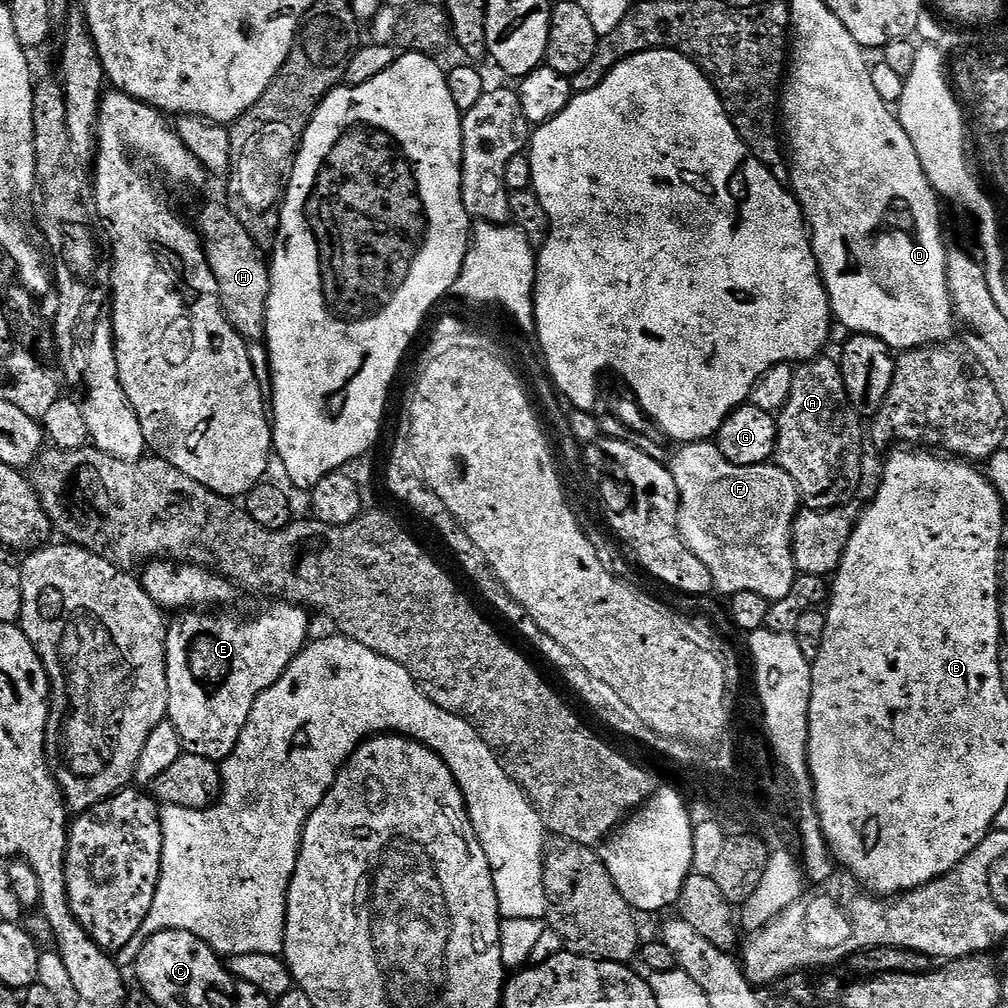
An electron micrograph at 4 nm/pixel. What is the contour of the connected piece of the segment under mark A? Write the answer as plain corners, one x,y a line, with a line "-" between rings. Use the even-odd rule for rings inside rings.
817,358
801,363
796,368
796,377
794,378
794,386
790,386
790,398
785,402
783,408
780,409
776,416
776,451
774,453
775,463
780,465
782,470
786,470
786,474
790,474
790,478
794,480
800,491
803,503
810,508
817,508
819,512
824,512
827,508
837,508
843,504
853,503
857,499
856,491
860,488
860,479
864,476
864,436
866,440
866,428
862,423
862,417
856,411
856,407
850,402
846,386
842,382
842,374
840,373
840,365
835,359
824,360
825,358

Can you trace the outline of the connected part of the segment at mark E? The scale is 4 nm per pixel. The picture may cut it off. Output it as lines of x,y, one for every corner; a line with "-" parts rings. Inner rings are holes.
276,602
273,603
276,604
272,608
272,612
264,612
261,614
261,616
256,616
253,618
253,620
244,620
239,624
238,621
235,620
232,616
208,616
212,614
205,614
203,611
200,610
188,610
185,611
183,614
177,615
180,616
177,618
176,621
171,621
171,623
168,624
168,641
166,642
166,682
168,683
168,714
166,719
171,722
171,724
174,726
174,730
178,730
178,738
180,739
180,746
181,749
187,755
190,756
201,756
202,758
206,758
207,760
215,760
217,762
223,762
227,760
228,756
233,752
234,749
236,749
236,743
238,742
238,738
242,734
242,730
246,726
246,722
250,718
250,710
254,706
254,702
258,699
260,695
262,695
263,692
266,691
270,686
274,686
274,682
278,682
278,678
281,674
284,673
284,671
288,668
288,663
293,660
293,658
296,657
296,655
305,648
305,646
309,643
310,635
308,636
308,616
309,613
305,611
303,607
299,604
289,604
287,602

